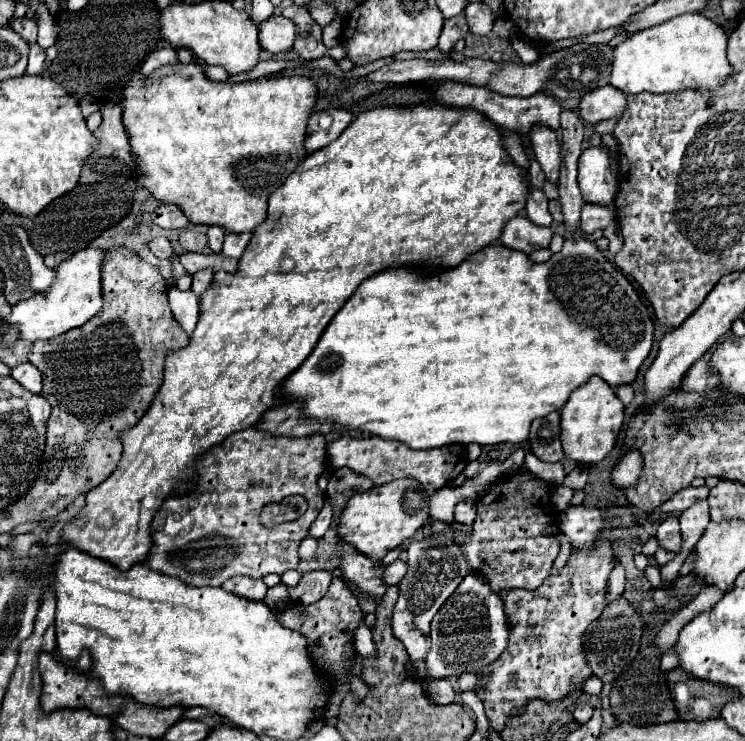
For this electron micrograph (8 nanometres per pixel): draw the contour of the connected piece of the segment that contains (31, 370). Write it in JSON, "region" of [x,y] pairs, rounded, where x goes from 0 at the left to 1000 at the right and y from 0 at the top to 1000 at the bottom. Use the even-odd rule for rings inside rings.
{"region":[[[39,489],[23,491],[15,499],[15,510],[20,510],[39,529],[47,529],[47,532],[55,529],[55,502],[44,491],[39,491]]]}

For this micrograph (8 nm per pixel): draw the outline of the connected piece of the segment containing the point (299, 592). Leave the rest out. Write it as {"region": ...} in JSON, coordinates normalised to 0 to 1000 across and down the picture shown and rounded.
{"region":[[[419,771],[409,775],[399,794],[388,794],[388,802],[393,810],[404,815],[420,815],[430,810],[439,799],[446,785],[446,775],[440,771]]]}

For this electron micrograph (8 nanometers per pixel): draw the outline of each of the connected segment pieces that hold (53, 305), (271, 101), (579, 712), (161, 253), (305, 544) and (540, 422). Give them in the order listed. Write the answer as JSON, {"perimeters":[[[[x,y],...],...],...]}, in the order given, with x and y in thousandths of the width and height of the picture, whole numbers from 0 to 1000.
{"perimeters":[[[[114,335],[101,340],[93,351],[85,351],[74,364],[74,381],[50,399],[39,405],[26,405],[9,429],[1,429],[1,437],[23,440],[26,456],[47,462],[47,459],[68,459],[85,448],[106,443],[119,429],[125,429],[138,410],[136,399],[136,351],[141,337]]],[[[262,84],[256,86],[238,86],[238,89],[221,89],[203,103],[192,100],[179,100],[162,119],[160,124],[160,138],[165,146],[165,170],[170,175],[173,192],[176,192],[176,205],[181,213],[181,232],[184,232],[184,248],[192,251],[195,256],[203,259],[203,265],[216,273],[216,275],[235,275],[246,283],[246,289],[259,300],[259,302],[275,302],[275,305],[297,305],[302,310],[313,313],[329,313],[340,310],[353,297],[358,294],[358,267],[366,256],[372,256],[383,240],[399,227],[401,216],[412,211],[407,192],[409,192],[409,173],[412,162],[420,151],[426,132],[426,116],[417,105],[412,103],[350,103],[345,108],[329,108],[329,111],[286,111],[275,103],[272,92]]],[[[777,947],[777,950],[772,953],[772,958],[769,958],[769,969],[772,969],[772,974],[777,974],[777,977],[788,974],[793,966],[796,966],[796,953],[793,953],[791,947]]],[[[211,318],[211,321],[205,321],[205,324],[200,324],[200,337],[203,340],[208,340],[208,345],[211,348],[227,348],[230,345],[230,327],[221,321],[221,318]]],[[[412,723],[412,726],[404,731],[404,737],[401,737],[401,750],[404,750],[404,756],[415,756],[415,753],[423,748],[423,742],[426,742],[426,726]]],[[[740,556],[737,561],[715,567],[710,602],[713,602],[713,610],[729,623],[756,621],[756,605],[750,594],[750,556]]]]}

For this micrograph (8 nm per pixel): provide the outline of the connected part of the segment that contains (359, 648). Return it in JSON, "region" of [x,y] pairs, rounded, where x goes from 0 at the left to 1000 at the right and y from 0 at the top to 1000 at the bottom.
{"region":[[[490,839],[479,845],[479,853],[474,853],[474,874],[482,885],[503,885],[503,866],[498,861],[498,850]]]}

